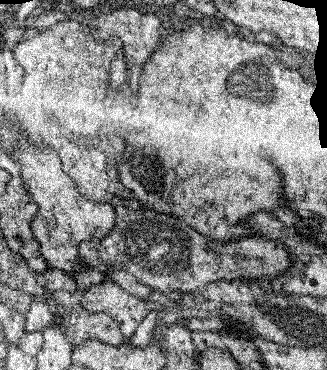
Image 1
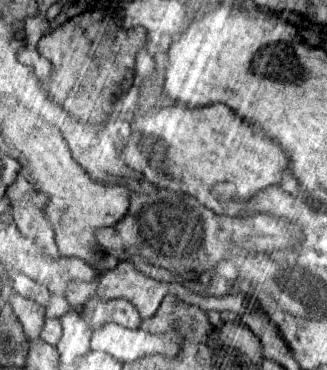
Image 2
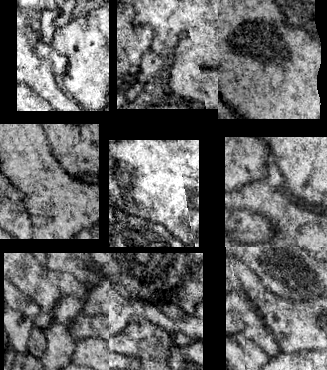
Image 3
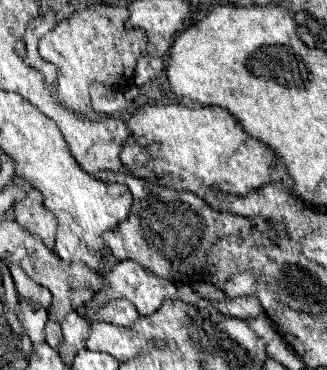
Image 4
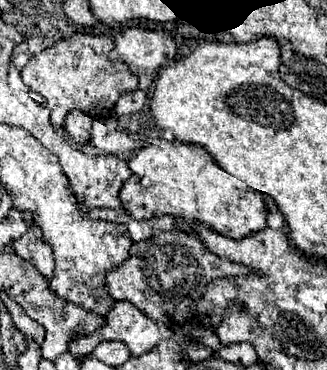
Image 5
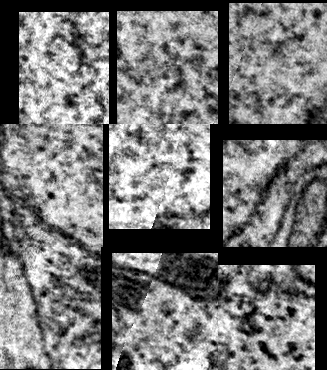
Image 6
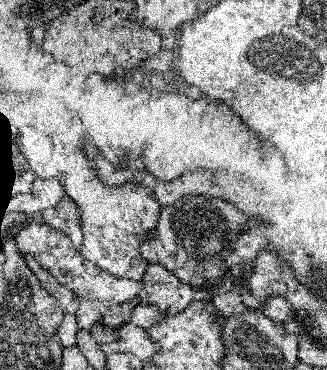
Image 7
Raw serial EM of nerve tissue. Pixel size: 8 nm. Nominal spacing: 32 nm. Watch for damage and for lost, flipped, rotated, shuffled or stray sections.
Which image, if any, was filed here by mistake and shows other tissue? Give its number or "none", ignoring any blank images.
6

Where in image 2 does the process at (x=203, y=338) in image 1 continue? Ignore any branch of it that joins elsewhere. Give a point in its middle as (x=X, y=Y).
(x=220, y=319)

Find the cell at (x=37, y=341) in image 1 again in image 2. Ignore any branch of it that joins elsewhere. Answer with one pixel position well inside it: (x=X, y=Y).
(x=51, y=333)

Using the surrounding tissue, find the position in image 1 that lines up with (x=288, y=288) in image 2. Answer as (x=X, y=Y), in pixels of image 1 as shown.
(x=271, y=313)

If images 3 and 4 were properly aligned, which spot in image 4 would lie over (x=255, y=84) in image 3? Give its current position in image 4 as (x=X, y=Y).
(x=276, y=107)

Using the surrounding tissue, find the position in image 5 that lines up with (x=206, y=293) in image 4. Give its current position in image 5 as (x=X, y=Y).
(x=200, y=337)

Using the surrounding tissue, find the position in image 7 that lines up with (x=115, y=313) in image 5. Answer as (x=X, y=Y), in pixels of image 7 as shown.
(x=148, y=277)

